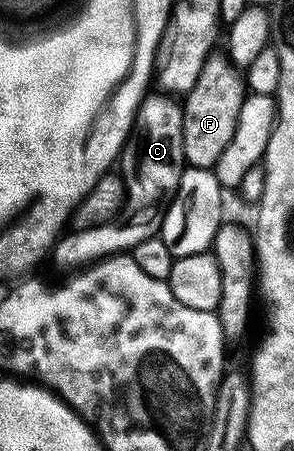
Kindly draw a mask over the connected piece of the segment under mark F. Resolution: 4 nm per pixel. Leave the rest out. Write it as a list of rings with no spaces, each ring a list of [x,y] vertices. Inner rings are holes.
[[[210,54],[205,64],[199,69],[199,75],[193,88],[187,92],[183,99],[183,153],[186,164],[190,167],[216,168],[219,161],[219,153],[227,147],[227,141],[235,135],[235,125],[239,121],[239,109],[243,105],[247,94],[247,84],[242,72],[238,70],[228,54]]]

